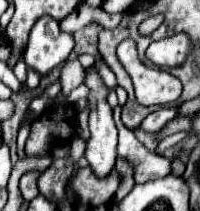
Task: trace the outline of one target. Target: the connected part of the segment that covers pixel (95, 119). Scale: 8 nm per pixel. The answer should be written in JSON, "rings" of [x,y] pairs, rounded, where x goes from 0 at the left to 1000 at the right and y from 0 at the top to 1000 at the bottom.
{"rings":[[[480,313],[420,322],[420,408],[440,408],[450,502],[450,664],[430,682],[430,749],[490,834],[550,825],[580,768],[590,616],[560,559],[560,512],[530,483],[540,417],[520,408]]]}

